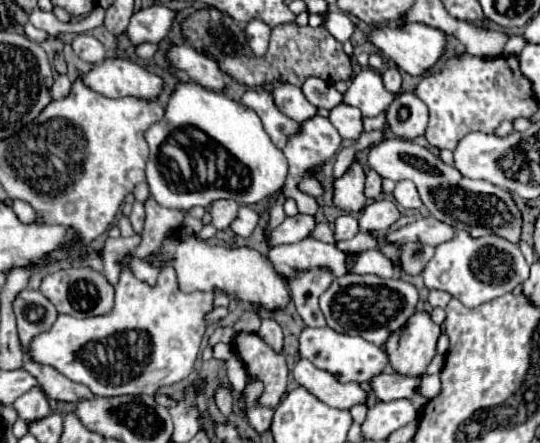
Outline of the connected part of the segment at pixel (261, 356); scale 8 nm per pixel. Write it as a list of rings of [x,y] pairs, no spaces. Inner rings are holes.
[[[240,332],[234,338],[234,348],[236,354],[242,358],[242,362],[246,364],[248,374],[254,374],[264,382],[264,394],[260,402],[264,406],[276,408],[286,392],[286,378],[288,378],[286,360],[280,358],[280,354],[272,352],[266,346],[266,342],[260,342],[258,334]]]

